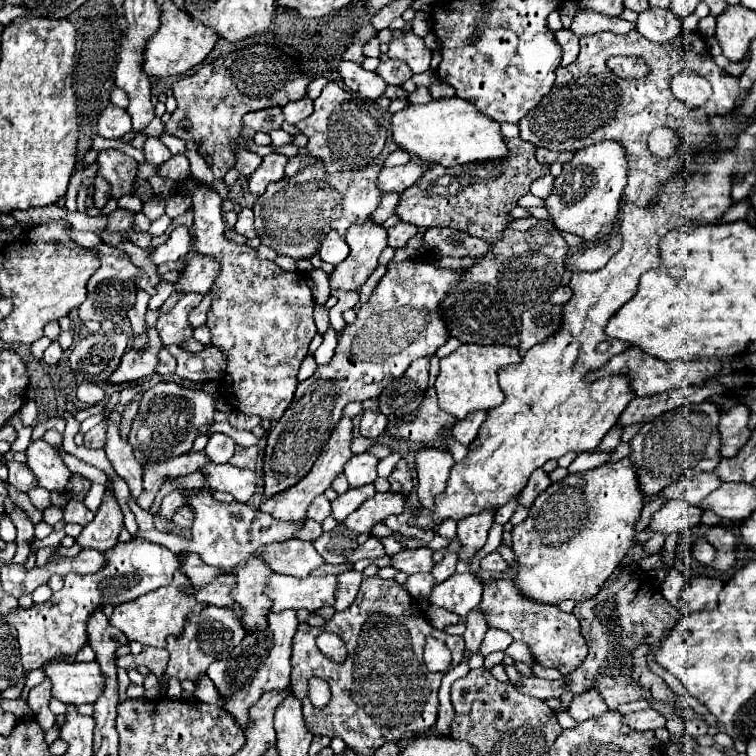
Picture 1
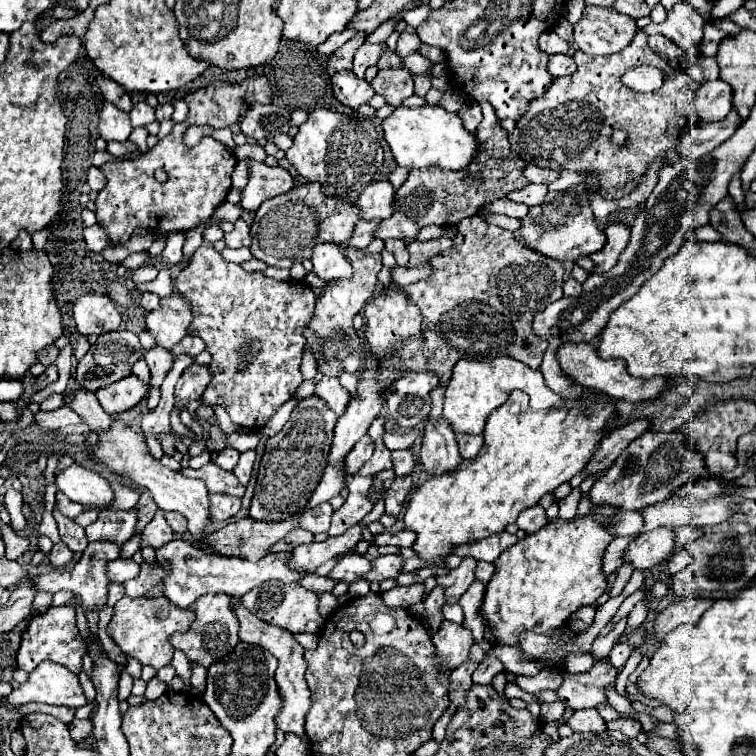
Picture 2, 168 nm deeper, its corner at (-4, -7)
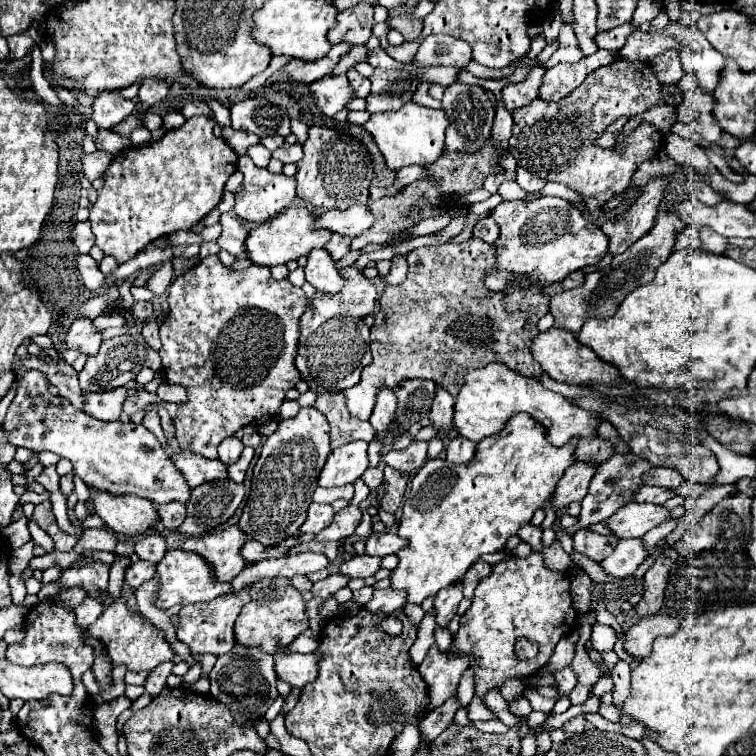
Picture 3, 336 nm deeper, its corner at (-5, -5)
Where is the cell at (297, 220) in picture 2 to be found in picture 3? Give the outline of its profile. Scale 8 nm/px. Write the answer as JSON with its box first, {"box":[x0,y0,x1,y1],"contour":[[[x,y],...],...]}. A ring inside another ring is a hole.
{"box":[246,206,332,266],"contour":[[[290,206],[284,212],[280,212],[276,218],[258,224],[256,228],[250,230],[248,240],[246,240],[246,250],[248,258],[254,264],[260,266],[276,266],[276,264],[286,264],[290,260],[298,260],[300,256],[308,256],[314,248],[324,248],[328,240],[332,238],[332,232],[318,228],[314,230],[314,222],[318,218],[304,206]]]}

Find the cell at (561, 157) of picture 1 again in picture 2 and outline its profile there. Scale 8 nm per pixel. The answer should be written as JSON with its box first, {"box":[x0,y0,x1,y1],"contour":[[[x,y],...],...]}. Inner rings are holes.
{"box":[523,164,559,184],"contour":[[[529,164],[529,166],[523,170],[523,174],[525,174],[527,180],[533,182],[533,184],[549,184],[549,182],[553,182],[555,178],[559,178],[559,172],[555,172],[555,170],[543,170],[543,168],[537,168],[537,166],[533,166],[533,164]]]}

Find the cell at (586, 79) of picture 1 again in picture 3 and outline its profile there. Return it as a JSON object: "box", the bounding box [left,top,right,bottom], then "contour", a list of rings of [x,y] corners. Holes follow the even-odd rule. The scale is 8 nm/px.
{"box":[508,58,666,218],"contour":[[[616,58],[612,64],[598,68],[596,72],[590,72],[586,80],[576,88],[576,92],[570,92],[566,98],[558,102],[546,102],[540,96],[532,100],[524,108],[516,108],[512,112],[514,116],[514,126],[512,126],[512,138],[508,152],[516,158],[518,166],[528,168],[530,172],[538,174],[540,178],[548,182],[560,182],[566,184],[574,190],[578,190],[584,196],[588,212],[596,218],[600,214],[600,208],[614,196],[620,194],[628,188],[630,176],[638,168],[640,162],[654,158],[662,148],[663,135],[656,130],[654,124],[650,122],[640,122],[640,126],[630,134],[626,148],[620,152],[620,156],[610,156],[610,150],[594,146],[594,140],[600,138],[600,134],[620,116],[640,116],[648,112],[654,106],[666,104],[662,98],[662,82],[658,80],[654,68],[650,62],[630,62],[626,58]]]}

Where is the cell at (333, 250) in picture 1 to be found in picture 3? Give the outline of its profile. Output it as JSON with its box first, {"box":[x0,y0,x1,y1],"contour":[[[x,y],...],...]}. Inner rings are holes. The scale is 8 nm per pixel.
{"box":[304,248,348,292],"contour":[[[324,248],[312,250],[308,254],[308,264],[304,272],[306,272],[306,280],[318,292],[338,292],[348,282],[336,268],[336,260]]]}

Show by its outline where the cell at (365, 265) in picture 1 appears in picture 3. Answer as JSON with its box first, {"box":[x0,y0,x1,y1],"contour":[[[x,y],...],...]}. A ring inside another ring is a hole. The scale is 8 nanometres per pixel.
{"box":[296,264,376,392],"contour":[[[356,264],[342,268],[342,276],[348,284],[336,294],[316,292],[308,302],[308,310],[300,318],[296,368],[314,392],[342,392],[344,388],[358,384],[362,368],[372,362],[368,352],[370,328],[362,322],[362,318],[374,310],[376,288],[372,280],[356,268]]]}

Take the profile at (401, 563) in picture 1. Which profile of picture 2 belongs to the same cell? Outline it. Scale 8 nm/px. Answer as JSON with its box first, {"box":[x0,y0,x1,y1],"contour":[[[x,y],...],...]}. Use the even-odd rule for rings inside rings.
{"box":[363,554,403,582],"contour":[[[397,554],[379,556],[377,560],[371,562],[371,570],[367,574],[363,574],[363,578],[367,582],[381,582],[383,578],[397,578],[401,564],[403,564],[403,558]]]}

